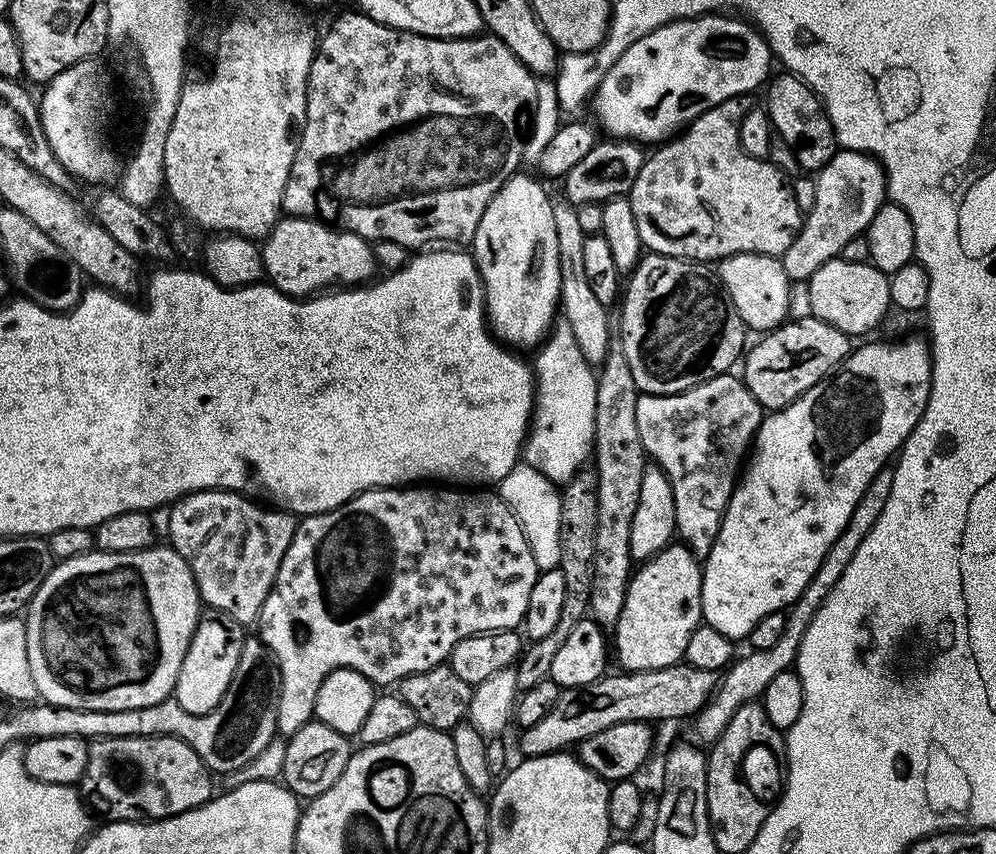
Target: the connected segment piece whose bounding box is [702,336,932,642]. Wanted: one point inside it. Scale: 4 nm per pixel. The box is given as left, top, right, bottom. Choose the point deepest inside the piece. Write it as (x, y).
(814, 458)

